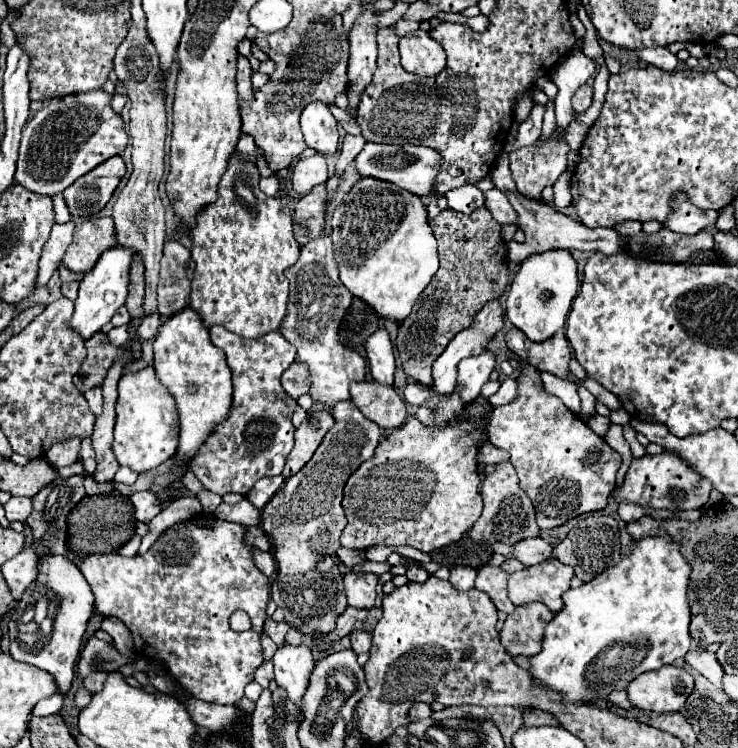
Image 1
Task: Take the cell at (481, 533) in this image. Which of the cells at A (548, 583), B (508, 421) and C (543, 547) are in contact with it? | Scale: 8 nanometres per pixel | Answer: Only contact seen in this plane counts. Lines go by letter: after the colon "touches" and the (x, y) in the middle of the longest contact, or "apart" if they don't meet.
A: apart
B: touches (526, 494)
C: touches (524, 538)

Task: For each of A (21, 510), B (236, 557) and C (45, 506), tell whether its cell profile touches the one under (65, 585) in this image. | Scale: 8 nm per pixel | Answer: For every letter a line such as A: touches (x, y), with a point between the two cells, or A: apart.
A: apart
B: touches (82, 573)
C: touches (60, 554)

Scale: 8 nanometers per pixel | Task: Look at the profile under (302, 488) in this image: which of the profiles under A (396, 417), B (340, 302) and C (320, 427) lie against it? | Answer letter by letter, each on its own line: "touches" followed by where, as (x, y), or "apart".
A: touches (366, 416)
B: touches (338, 402)
C: touches (316, 448)

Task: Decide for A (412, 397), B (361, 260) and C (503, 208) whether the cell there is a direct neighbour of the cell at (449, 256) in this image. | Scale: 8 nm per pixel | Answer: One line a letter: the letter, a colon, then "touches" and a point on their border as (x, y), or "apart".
A: touches (420, 385)
B: touches (434, 274)
C: touches (492, 215)

